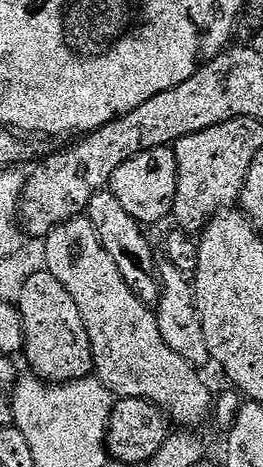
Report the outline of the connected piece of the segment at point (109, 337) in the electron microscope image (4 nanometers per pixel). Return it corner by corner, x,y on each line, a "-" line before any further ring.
81,216
54,228
48,237
43,239
43,265
70,292
74,304
78,304
78,312
82,312
82,324
86,324
86,332
92,345
92,365
95,377
117,399
141,398
153,402
158,409
163,410
173,423
180,428
200,428
204,421
214,414
214,394
208,391
206,383
200,379
201,371
192,366
166,340
162,340
162,332
158,332
158,320
153,307
146,305
134,292
130,292
130,284
122,280
122,272
118,272
118,264
110,257
110,252
102,248
102,240
98,240
98,232
94,224
86,216

